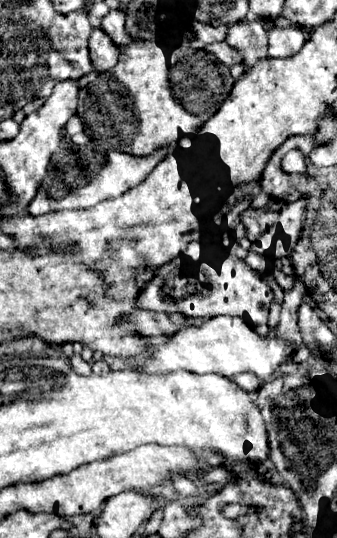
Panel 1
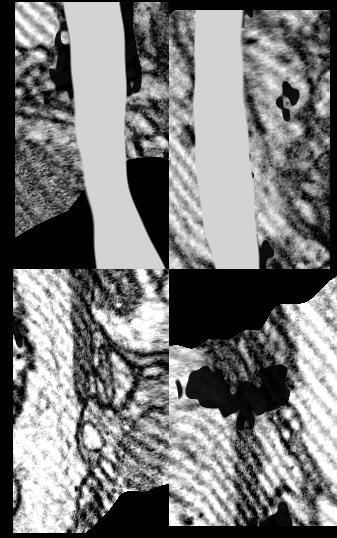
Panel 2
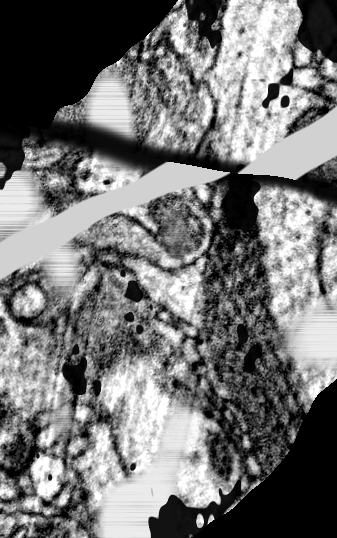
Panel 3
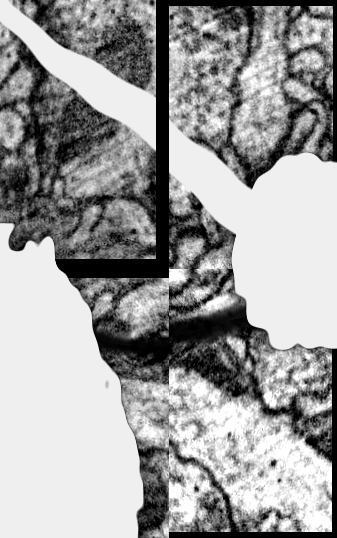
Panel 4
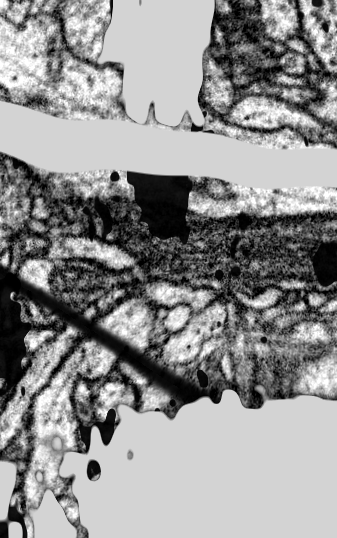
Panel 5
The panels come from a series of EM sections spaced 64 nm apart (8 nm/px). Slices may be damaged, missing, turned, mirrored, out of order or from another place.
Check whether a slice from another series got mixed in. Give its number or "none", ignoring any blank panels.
none

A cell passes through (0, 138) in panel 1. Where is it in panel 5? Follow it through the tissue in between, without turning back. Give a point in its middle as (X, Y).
(294, 64)

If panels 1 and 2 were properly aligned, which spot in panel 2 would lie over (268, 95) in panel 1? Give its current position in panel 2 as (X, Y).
(37, 454)

